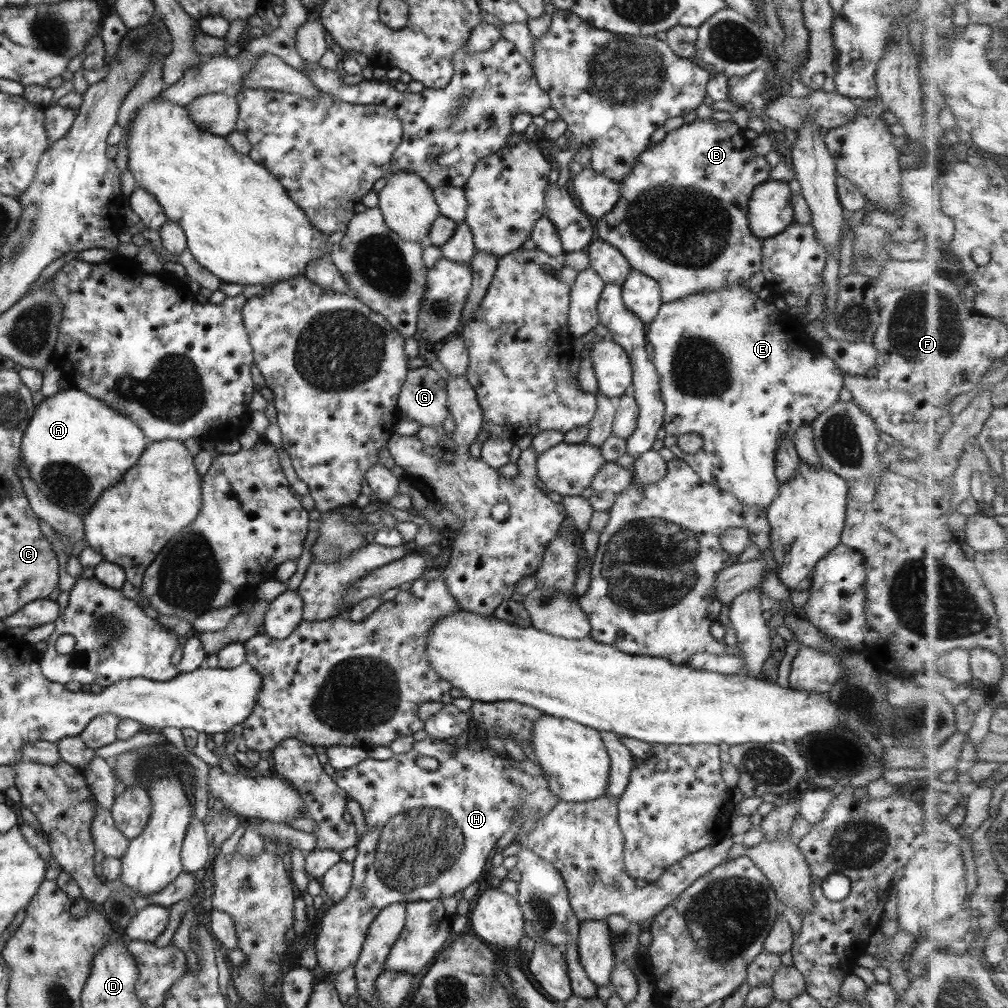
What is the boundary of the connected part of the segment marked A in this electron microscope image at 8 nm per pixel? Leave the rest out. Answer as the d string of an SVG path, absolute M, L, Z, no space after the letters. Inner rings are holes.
M69 388L36 406L20 441L21 458L30 479L53 504L83 517L105 488L111 488L137 462L149 440L133 422L108 405Z

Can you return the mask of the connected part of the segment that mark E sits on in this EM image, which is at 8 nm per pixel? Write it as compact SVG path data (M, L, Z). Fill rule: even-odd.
M731 284L714 290L694 292L689 296L683 296L679 300L669 300L661 303L653 320L646 326L646 341L652 344L652 363L659 377L659 396L663 402L664 416L662 427L665 429L663 446L674 455L674 459L686 463L695 475L711 486L720 488L733 495L735 499L750 507L767 508L768 504L775 498L778 480L773 475L773 454L781 438L793 440L795 430L801 428L801 424L811 424L821 412L825 412L833 402L838 400L839 391L842 386L841 371L836 364L821 352L811 339L800 339L793 332L789 332L787 325L788 314L777 308L774 302L767 302L759 299L757 294L751 292L745 284ZM693 433L702 440L702 447L695 454L685 454L677 448L677 438L683 434Z

